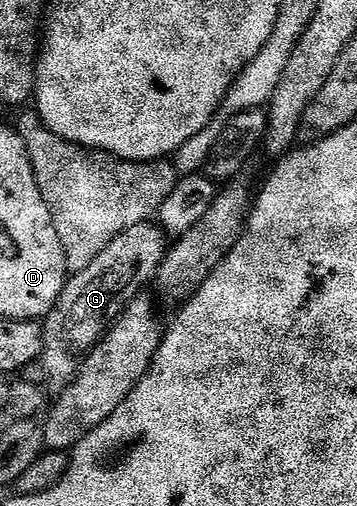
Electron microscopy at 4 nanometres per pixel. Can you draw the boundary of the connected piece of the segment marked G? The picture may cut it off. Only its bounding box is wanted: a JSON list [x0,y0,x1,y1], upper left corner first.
[40,221,168,395]

